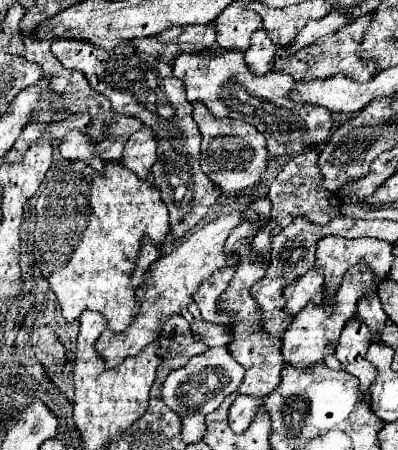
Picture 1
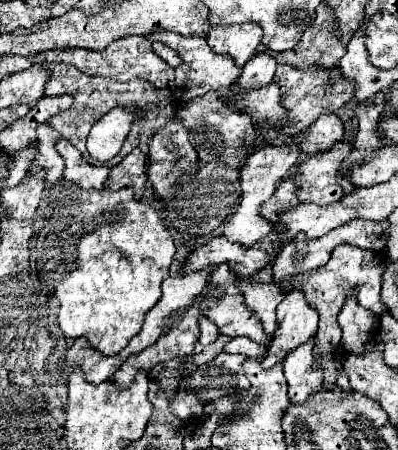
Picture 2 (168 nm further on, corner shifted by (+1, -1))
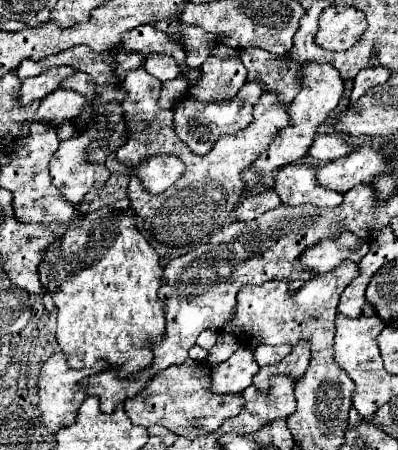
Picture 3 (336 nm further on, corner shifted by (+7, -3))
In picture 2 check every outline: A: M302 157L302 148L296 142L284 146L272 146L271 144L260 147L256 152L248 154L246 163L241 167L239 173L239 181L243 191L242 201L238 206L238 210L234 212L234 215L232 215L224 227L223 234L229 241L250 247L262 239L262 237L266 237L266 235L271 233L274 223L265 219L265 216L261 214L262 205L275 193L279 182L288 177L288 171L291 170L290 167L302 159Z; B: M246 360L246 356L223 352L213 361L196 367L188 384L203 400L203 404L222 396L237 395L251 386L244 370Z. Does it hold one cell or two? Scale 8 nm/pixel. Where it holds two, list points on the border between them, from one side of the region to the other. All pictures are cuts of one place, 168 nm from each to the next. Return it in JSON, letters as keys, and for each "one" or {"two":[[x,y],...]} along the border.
{"A":"one","B":"one"}

